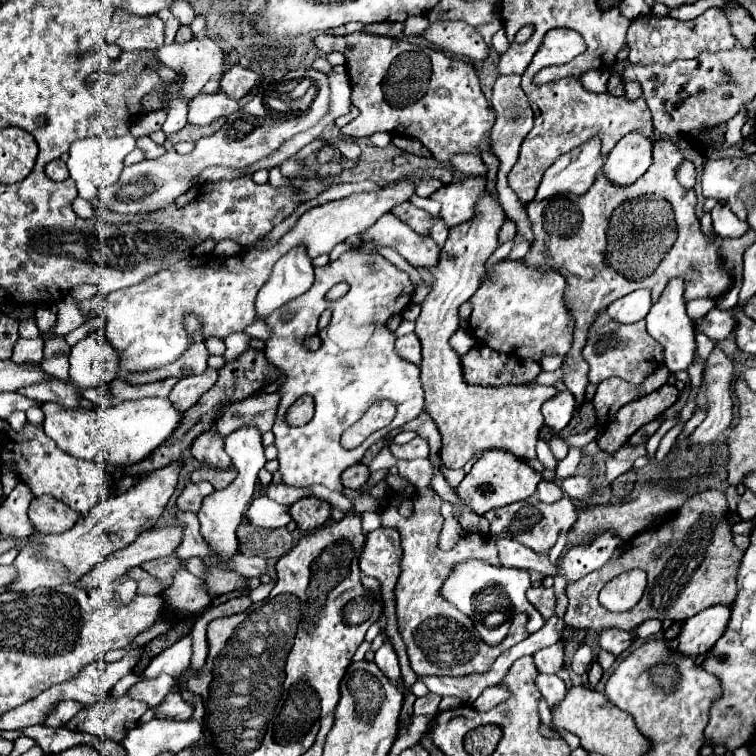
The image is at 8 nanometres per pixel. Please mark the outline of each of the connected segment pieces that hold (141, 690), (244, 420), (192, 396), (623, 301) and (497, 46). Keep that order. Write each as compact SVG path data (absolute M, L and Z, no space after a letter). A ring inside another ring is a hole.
M160 674L156 678L142 678L134 686L130 686L126 690L126 694L130 698L140 700L140 702L146 702L150 708L154 708L154 706L158 706L164 700L164 696L168 692L172 692L172 684L174 684L174 678L172 676Z
M280 392L248 396L238 402L228 402L220 408L214 426L222 436L242 426L258 426L260 432L264 434L274 426L278 404L280 404Z
M208 368L200 376L188 376L178 380L178 384L172 388L168 400L172 400L172 406L178 406L178 410L188 410L198 402L198 398L214 386L218 380L218 372L214 368Z
M636 290L632 294L626 294L618 300L614 300L608 306L608 314L622 324L632 324L638 320L644 320L646 314L650 312L652 300L650 300L650 292L648 290Z
M503 27L498 32L496 32L492 37L492 48L497 53L499 53L499 55L505 53L509 48L509 42Z

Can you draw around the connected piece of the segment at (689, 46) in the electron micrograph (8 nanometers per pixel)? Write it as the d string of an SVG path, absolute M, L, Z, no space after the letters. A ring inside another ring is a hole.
M710 8L706 10L704 14L700 14L698 18L694 20L688 20L688 22L682 22L682 20L676 20L676 18L656 18L656 16L640 16L636 20L632 20L630 28L628 28L628 50L630 50L630 62L634 64L654 64L654 62L660 62L660 64L668 64L672 60L678 60L678 58L694 58L698 54L702 54L704 50L708 52L720 52L720 50L732 50L736 46L736 38L732 36L732 30L730 30L730 22L726 18L726 14L718 8Z

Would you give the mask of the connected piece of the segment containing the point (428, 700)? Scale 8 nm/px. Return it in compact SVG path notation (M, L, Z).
M428 692L426 696L416 698L416 702L414 702L414 714L436 716L436 714L438 714L438 704L440 704L440 696Z

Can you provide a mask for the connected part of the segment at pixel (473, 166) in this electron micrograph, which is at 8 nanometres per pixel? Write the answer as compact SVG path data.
M468 154L454 156L454 158L452 158L452 166L456 166L462 174L486 176L486 166L484 166L484 162L482 162L478 156L468 156Z

